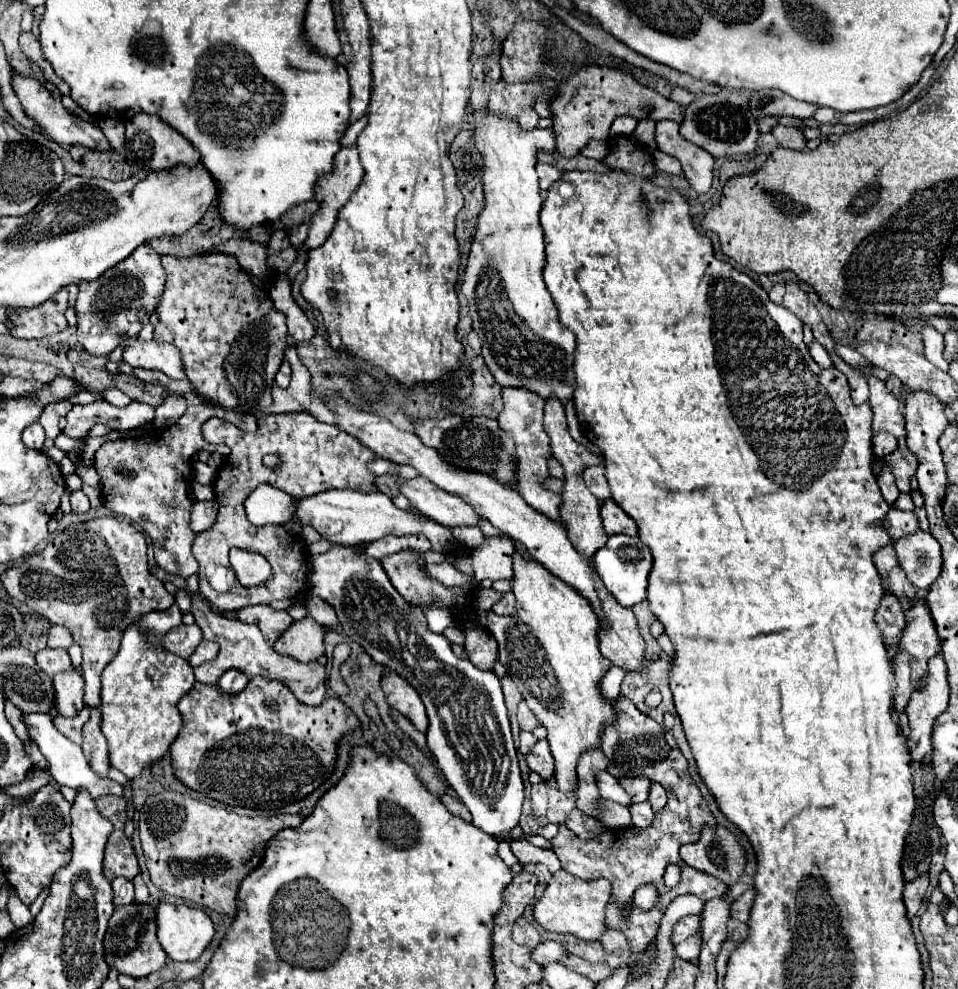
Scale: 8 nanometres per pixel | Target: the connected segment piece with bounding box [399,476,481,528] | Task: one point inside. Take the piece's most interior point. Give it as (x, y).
(449, 510)

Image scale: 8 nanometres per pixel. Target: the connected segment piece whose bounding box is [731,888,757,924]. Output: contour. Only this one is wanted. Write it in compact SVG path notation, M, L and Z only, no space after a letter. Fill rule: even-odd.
M751 888L751 890L747 890L743 896L739 896L739 898L735 900L735 908L731 908L731 916L737 918L739 922L747 924L747 922L749 922L751 906L753 906L753 902L755 902L755 894L757 894L757 890Z

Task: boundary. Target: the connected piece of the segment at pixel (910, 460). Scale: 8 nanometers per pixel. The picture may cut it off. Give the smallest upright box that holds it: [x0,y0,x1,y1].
[881,450,915,492]

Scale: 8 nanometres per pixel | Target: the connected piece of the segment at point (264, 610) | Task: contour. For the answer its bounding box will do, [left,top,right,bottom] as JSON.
[235,606,293,644]

